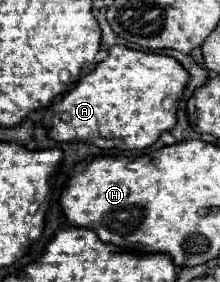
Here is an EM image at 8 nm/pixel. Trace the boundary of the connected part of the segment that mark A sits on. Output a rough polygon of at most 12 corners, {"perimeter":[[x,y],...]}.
{"perimeter":[[111,47],[53,103],[53,141],[145,149],[177,123],[189,71]]}

